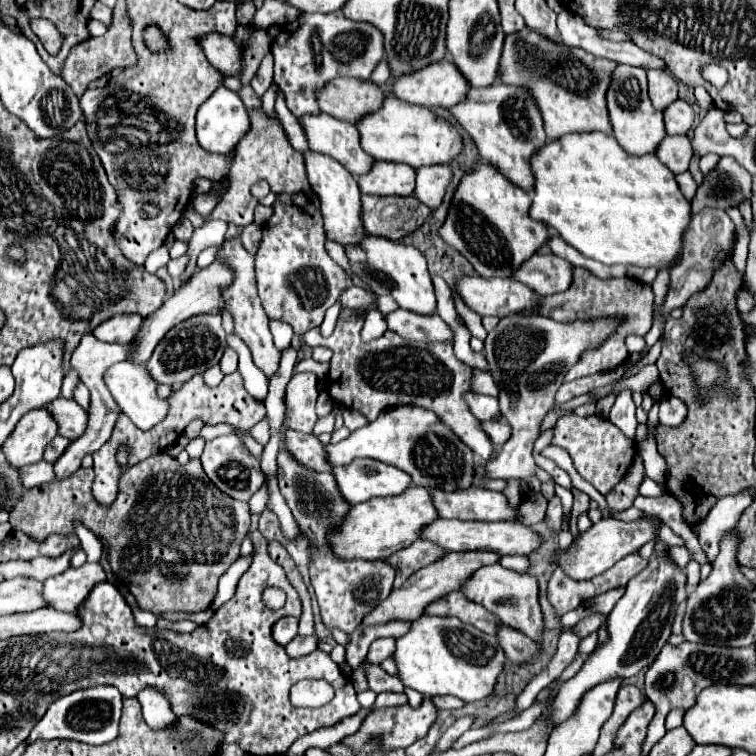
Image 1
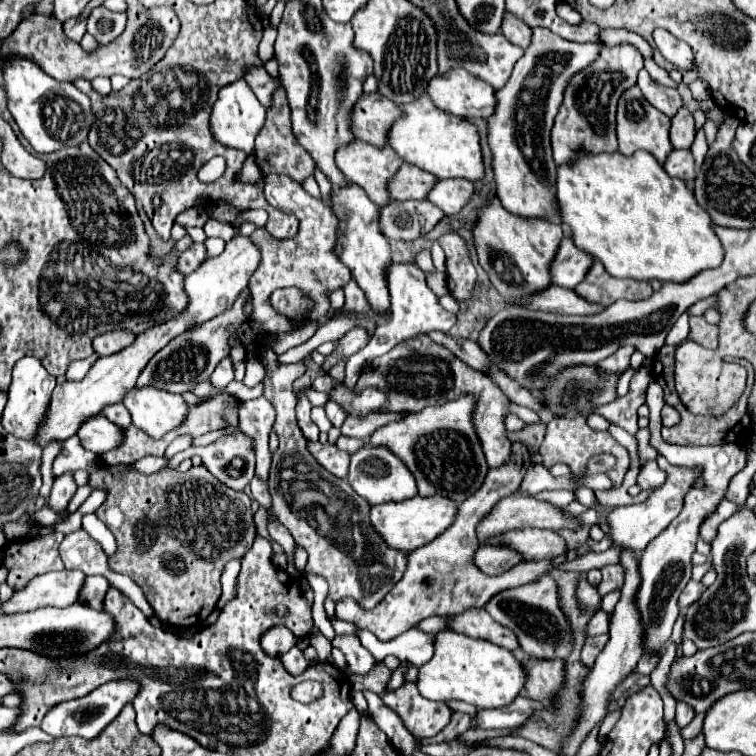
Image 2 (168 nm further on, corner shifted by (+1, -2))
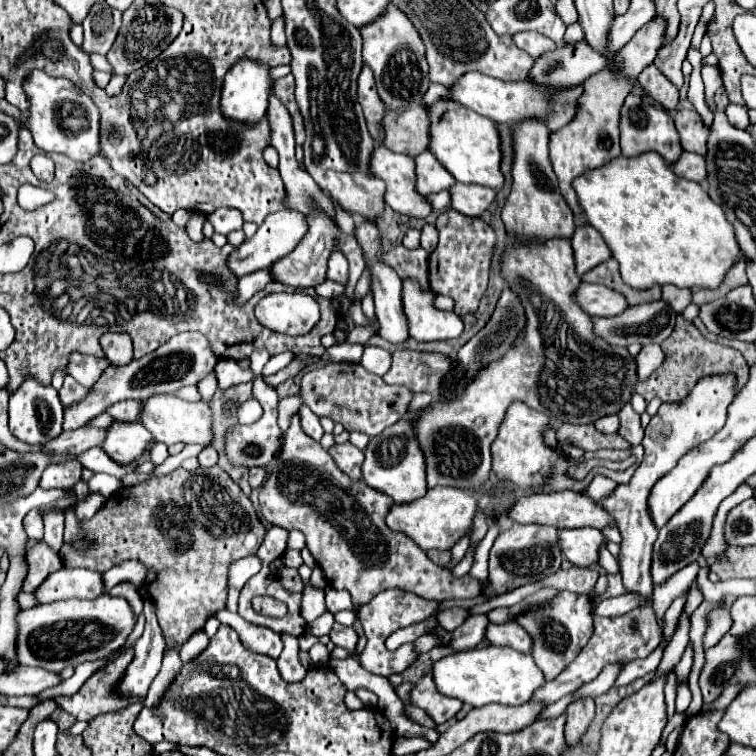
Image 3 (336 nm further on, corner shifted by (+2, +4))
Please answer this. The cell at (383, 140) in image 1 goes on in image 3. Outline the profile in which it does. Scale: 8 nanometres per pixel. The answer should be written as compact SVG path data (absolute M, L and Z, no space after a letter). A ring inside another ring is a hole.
M439 100L429 106L429 146L427 150L455 176L457 182L481 184L493 190L503 186L503 174L499 170L501 150L497 124L479 116L473 110L465 110L453 100Z

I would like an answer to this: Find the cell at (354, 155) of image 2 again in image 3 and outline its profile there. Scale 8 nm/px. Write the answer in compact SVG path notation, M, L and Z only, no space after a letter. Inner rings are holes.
M375 146L369 158L369 174L387 184L385 204L395 212L415 218L431 214L429 202L413 190L413 158L391 152L385 146Z

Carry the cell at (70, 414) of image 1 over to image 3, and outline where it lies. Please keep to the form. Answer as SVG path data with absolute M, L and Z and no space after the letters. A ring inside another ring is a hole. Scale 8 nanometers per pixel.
M113 422L107 428L101 448L119 464L127 464L143 454L149 440L153 440L153 436L141 422Z

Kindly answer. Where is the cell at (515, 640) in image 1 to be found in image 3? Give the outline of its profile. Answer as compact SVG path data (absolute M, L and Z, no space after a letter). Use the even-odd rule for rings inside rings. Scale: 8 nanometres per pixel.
M579 698L573 700L565 710L567 722L565 722L565 738L569 744L579 742L583 732L589 728L593 716L595 716L595 704L591 698Z

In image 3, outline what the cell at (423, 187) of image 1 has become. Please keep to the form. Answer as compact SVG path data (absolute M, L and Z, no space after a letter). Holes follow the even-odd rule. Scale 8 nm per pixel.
M455 182L449 188L449 194L451 194L451 208L471 218L481 216L481 212L487 210L487 206L495 198L493 188L479 184L463 184L463 182Z

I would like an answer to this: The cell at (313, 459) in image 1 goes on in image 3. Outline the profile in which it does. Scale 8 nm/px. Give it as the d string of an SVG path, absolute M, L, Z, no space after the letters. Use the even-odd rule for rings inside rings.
M351 442L345 444L333 444L329 448L331 458L335 460L335 464L339 466L339 470L343 470L349 478L353 480L361 480L361 462L363 462L363 452L353 446Z

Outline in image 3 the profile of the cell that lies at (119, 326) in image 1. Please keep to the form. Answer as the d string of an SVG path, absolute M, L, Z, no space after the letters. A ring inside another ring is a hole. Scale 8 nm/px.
M105 332L99 342L113 366L125 366L133 360L131 336L127 332Z

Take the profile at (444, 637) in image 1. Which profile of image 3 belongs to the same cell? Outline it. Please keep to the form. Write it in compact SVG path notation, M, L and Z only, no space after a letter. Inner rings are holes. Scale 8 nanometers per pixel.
M485 646L473 648L465 652L449 654L433 664L433 682L443 696L457 698L471 706L485 706L485 704L503 704L503 706L519 706L525 704L533 690L545 682L541 670L533 662L531 654L517 652L507 646Z

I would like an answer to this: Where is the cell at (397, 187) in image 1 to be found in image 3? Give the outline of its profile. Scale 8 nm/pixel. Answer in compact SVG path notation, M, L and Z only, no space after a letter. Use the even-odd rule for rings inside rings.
M429 152L415 156L415 178L415 190L423 196L447 190L455 182L455 178L437 162L437 158L429 156Z

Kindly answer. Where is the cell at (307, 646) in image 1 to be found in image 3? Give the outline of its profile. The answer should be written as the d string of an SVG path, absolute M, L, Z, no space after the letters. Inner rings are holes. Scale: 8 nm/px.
M281 634L281 638L283 638L283 644L285 644L285 650L277 658L279 672L281 672L281 676L287 682L297 682L297 680L301 680L307 674L307 670L299 662L299 644L297 644L297 638L289 636L289 634Z

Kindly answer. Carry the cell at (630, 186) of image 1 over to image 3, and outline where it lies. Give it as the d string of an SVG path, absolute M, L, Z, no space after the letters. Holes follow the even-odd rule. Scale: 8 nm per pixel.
M643 152L631 158L617 156L607 166L589 170L573 180L573 190L587 222L605 238L613 258L619 262L621 278L639 290L653 284L675 284L677 288L717 288L725 272L739 258L739 244L733 226L725 220L719 204L715 204L701 184L679 178L657 152Z

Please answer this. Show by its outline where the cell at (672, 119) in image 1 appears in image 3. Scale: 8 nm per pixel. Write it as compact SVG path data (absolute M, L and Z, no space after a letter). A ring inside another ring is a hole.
M677 110L673 114L675 128L681 136L681 146L687 152L705 154L705 142L709 136L709 130L703 126L701 116L695 110Z

